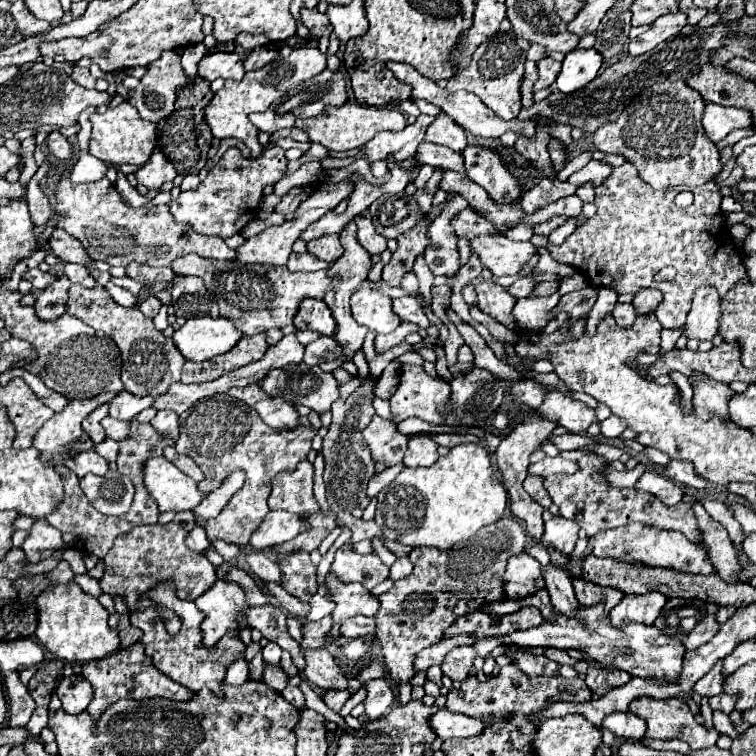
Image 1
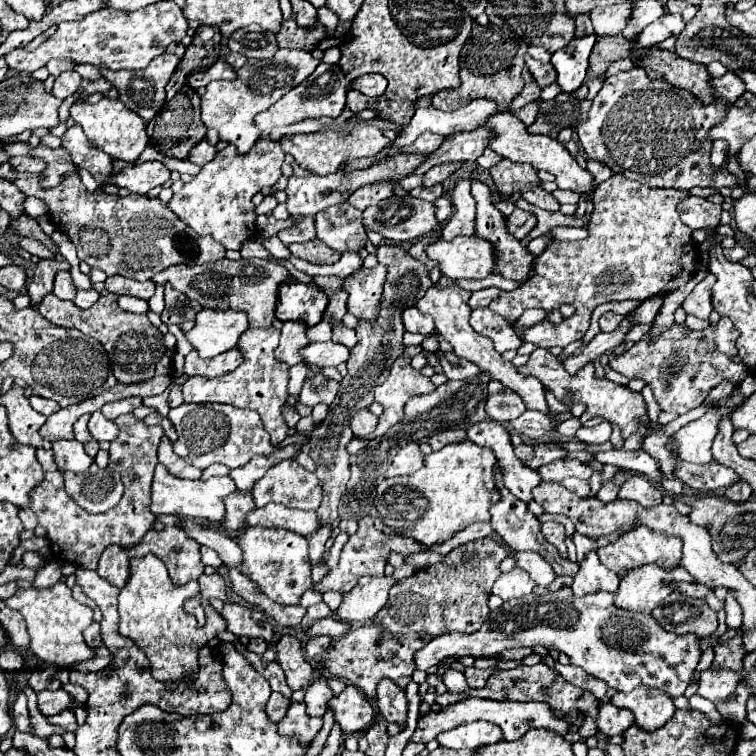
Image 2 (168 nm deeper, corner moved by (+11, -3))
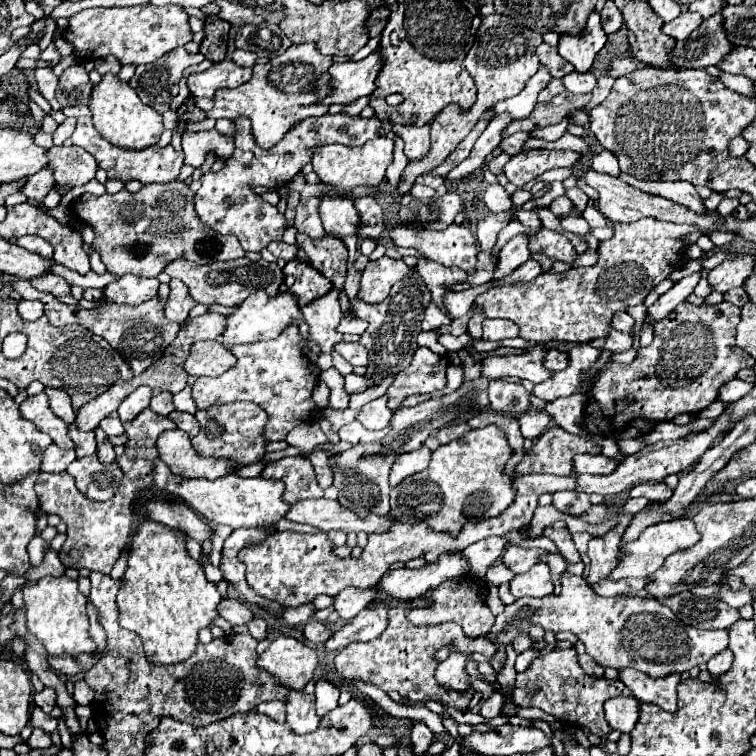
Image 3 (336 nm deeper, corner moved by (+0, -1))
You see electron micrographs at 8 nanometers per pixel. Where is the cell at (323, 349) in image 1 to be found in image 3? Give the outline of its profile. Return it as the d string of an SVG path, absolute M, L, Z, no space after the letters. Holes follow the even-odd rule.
M340 342L340 344L336 344L334 350L352 366L366 366L368 364L368 352L360 342Z

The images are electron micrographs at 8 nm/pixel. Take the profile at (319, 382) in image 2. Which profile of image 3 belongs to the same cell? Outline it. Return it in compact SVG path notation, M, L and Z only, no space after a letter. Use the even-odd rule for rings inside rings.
M348 374L346 376L346 390L348 390L348 394L362 392L362 390L366 390L370 386L374 386L374 382L370 378L366 378L366 376L356 376L356 374Z

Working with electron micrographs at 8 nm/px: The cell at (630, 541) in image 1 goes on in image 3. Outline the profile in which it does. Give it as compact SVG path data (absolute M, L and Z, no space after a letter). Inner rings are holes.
M678 518L678 520L672 520L672 522L660 522L660 524L654 524L654 526L648 526L638 540L626 544L622 550L624 550L624 560L618 564L618 568L615 568L609 575L609 579L612 581L620 580L622 578L642 578L642 576L650 576L654 574L662 564L664 560L682 550L682 548L690 548L692 544L696 544L700 540L700 534L692 522L692 518Z

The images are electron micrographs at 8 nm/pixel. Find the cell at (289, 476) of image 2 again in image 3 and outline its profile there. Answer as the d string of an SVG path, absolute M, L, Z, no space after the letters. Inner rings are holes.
M282 458L278 462L270 462L262 470L264 478L276 478L286 484L284 500L288 504L296 504L306 498L320 498L324 490L318 486L314 468L308 458Z

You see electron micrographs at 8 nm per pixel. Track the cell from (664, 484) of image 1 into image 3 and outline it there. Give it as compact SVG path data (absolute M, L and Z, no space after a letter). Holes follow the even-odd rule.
M644 482L644 484L636 484L630 490L632 498L638 496L646 496L650 502L666 502L672 496L672 490L664 484L664 482Z

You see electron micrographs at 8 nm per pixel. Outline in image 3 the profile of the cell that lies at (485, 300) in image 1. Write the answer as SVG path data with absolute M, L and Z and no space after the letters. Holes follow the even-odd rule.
M502 318L484 320L482 340L504 340L504 338L516 338L516 336L518 336L518 328L510 320L502 320Z

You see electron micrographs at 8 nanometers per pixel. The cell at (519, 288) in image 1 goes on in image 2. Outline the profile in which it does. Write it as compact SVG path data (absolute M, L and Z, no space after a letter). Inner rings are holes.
M485 288L485 290L473 292L471 298L469 298L469 306L471 306L471 308L477 308L477 306L489 306L493 300L497 300L499 292L501 292L499 288Z

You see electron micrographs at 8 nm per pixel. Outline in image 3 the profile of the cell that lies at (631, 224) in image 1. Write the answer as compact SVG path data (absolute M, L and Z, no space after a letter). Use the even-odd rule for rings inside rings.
M644 218L632 224L614 224L614 238L600 242L600 258L592 268L572 268L564 274L540 274L530 282L506 284L490 288L490 294L480 294L472 309L454 320L448 328L438 328L442 334L464 334L473 310L484 312L486 318L508 318L520 328L520 338L544 344L552 340L586 344L594 338L606 338L610 332L612 314L642 304L648 292L682 266L686 244L680 236L696 232L694 228L668 224Z

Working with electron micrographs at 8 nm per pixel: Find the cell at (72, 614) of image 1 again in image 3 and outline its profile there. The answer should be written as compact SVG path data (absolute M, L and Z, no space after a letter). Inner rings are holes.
M46 576L36 584L30 584L22 590L24 594L24 608L26 608L26 628L34 634L46 648L48 654L60 656L64 652L76 654L92 654L96 650L94 640L90 638L90 624L86 614L88 598L78 590L78 582L66 576L52 578Z

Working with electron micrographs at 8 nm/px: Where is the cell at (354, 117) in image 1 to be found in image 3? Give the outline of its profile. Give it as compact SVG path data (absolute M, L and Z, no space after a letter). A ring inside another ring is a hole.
M376 138L362 148L348 148L342 144L320 146L312 156L312 170L320 176L320 180L330 186L338 196L348 196L356 186L372 186L376 188L386 174L388 164L392 162L392 146L390 138Z

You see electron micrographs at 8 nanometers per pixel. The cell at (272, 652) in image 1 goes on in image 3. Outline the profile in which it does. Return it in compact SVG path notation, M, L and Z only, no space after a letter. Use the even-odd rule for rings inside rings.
M256 616L256 618L252 618L250 620L250 624L248 624L248 632L256 638L256 640L264 640L266 638L266 622L264 622L264 618L262 616Z

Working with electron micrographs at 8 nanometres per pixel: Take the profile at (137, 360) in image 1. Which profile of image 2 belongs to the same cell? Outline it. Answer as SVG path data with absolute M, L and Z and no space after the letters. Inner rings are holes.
M53 294L45 296L45 300L39 306L39 312L49 318L53 324L65 326L65 328L77 328L83 334L99 340L109 354L113 374L117 382L121 384L139 384L145 380L151 380L155 376L155 366L157 362L165 356L165 346L163 346L163 334L159 328L155 328L147 316L143 314L133 314L117 304L115 294L105 294L101 296L91 308L83 310L71 300L59 300Z

